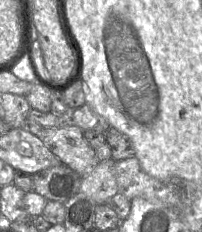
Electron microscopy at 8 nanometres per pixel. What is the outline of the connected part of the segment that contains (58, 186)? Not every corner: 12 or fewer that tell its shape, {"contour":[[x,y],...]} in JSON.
{"contour":[[63,163],[33,175],[33,190],[61,203],[82,176]]}

